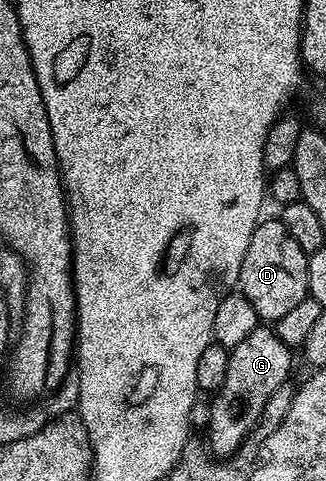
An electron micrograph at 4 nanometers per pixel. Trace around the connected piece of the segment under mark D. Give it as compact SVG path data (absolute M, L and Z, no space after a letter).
M263 219L254 227L252 242L248 242L248 251L240 266L237 287L242 296L252 302L259 321L277 322L301 300L307 299L309 261L308 253L300 250L296 238L284 230L281 219Z

